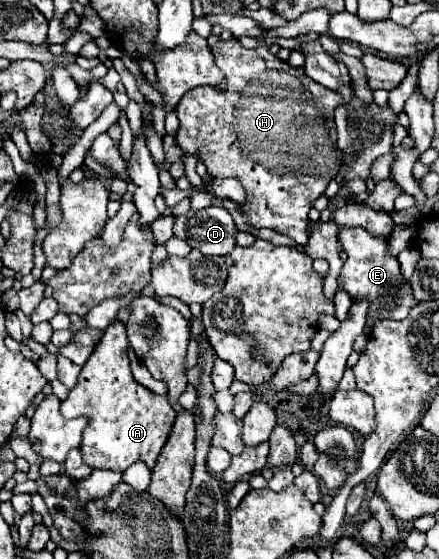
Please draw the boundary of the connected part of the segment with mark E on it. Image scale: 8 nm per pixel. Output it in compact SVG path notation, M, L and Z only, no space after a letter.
M340 227L338 241L342 243L348 259L342 265L338 285L346 289L354 301L370 301L366 327L374 329L382 319L406 319L410 309L418 303L412 285L404 279L398 257L388 253L388 237L376 237L364 227Z

